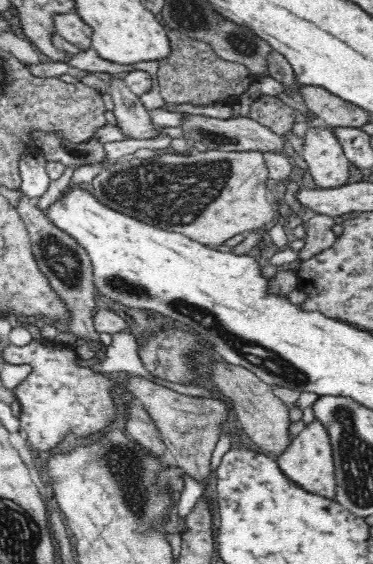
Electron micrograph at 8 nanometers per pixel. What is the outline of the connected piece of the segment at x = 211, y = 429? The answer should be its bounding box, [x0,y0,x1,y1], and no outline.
[124,376,227,492]

